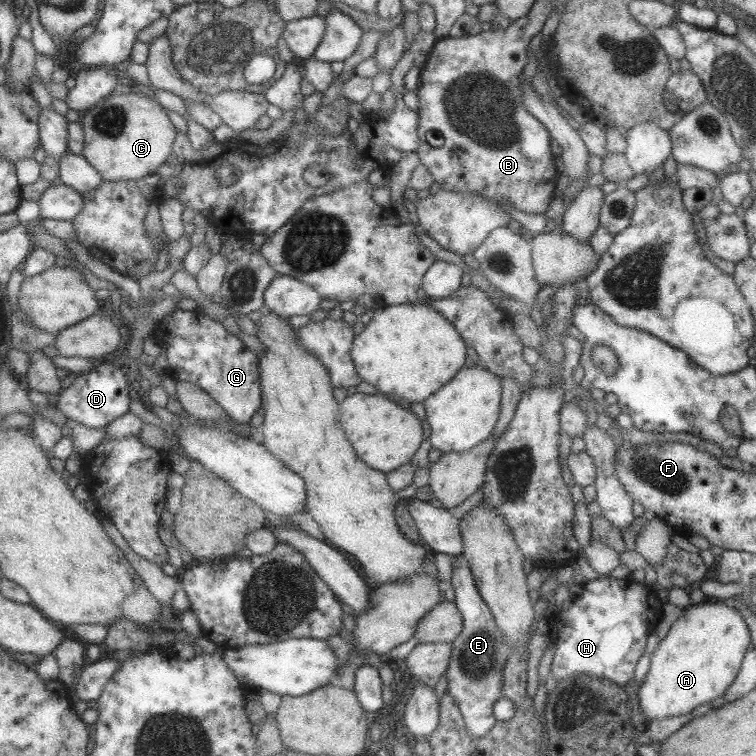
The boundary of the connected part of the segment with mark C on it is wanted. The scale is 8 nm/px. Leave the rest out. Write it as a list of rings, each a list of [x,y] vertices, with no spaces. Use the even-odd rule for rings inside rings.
[[[139,91],[136,94],[112,94],[101,99],[91,109],[81,113],[79,122],[83,129],[85,142],[81,155],[100,173],[104,181],[137,181],[144,176],[154,174],[170,156],[173,142],[178,134],[164,107],[158,103],[156,98],[150,99],[141,95]]]

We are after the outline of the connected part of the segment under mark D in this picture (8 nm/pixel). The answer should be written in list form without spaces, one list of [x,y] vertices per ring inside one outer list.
[[[106,362],[96,366],[88,374],[79,375],[72,385],[64,387],[56,400],[56,405],[66,418],[76,420],[78,424],[88,428],[102,428],[129,411],[131,398],[128,388],[133,384],[134,379],[126,380],[126,374],[120,368]]]

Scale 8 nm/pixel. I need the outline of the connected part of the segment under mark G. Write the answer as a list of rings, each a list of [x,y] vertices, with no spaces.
[[[174,309],[157,324],[153,337],[161,348],[166,349],[168,365],[166,374],[178,381],[200,385],[239,424],[247,424],[260,408],[262,401],[259,357],[248,349],[236,335],[228,332],[220,321],[206,316],[201,309],[192,311]]]

